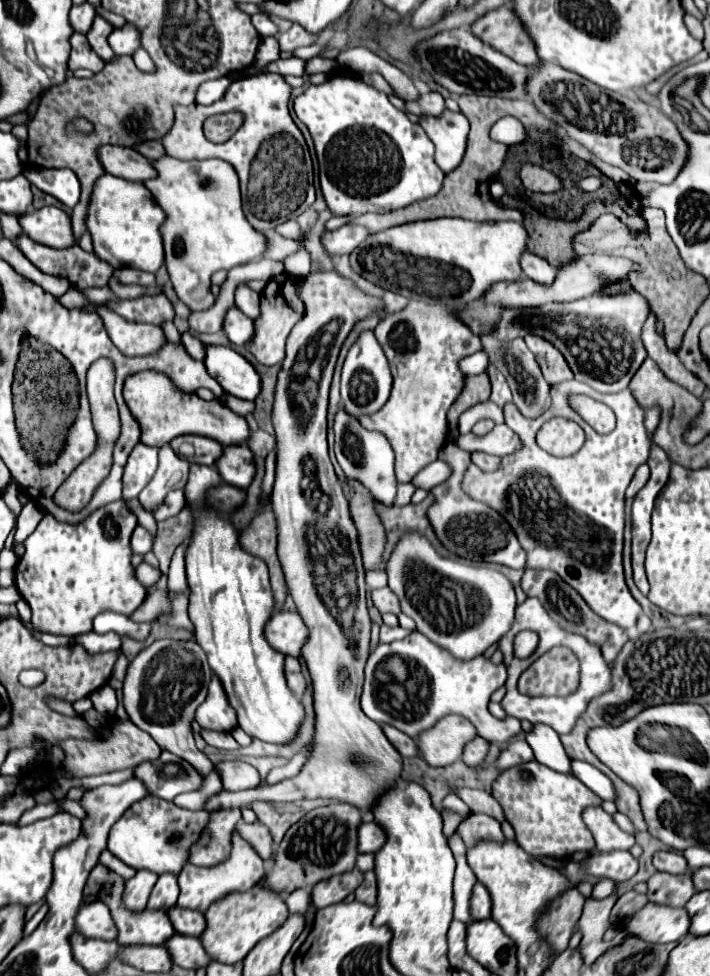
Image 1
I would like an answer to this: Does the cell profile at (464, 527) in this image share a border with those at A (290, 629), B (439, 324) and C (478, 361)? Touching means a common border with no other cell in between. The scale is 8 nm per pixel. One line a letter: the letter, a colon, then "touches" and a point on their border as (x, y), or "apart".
A: apart
B: touches (443, 447)
C: apart

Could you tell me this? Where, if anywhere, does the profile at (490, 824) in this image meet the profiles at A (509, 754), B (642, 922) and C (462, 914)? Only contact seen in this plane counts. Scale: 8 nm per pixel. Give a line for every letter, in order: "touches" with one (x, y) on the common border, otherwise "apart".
A: apart
B: apart
C: touches (461, 840)

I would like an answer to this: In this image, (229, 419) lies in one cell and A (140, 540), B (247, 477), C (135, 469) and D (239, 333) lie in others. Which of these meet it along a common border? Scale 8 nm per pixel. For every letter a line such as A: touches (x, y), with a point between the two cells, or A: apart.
A: apart
B: touches (237, 445)
C: touches (148, 445)
D: apart

